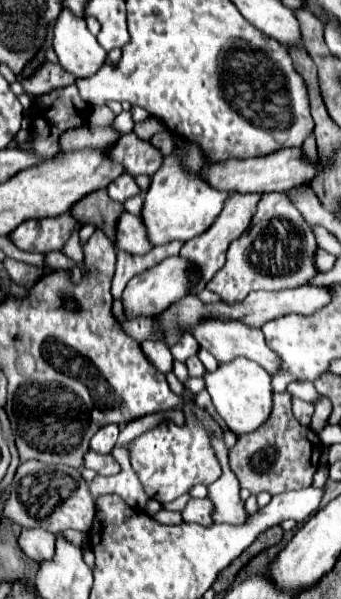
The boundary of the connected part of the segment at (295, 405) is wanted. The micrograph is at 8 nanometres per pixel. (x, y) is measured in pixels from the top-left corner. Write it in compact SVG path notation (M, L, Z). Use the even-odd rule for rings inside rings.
M292 397L292 409L294 409L294 417L302 423L302 425L310 425L312 413L314 413L314 405L306 403L298 397Z

